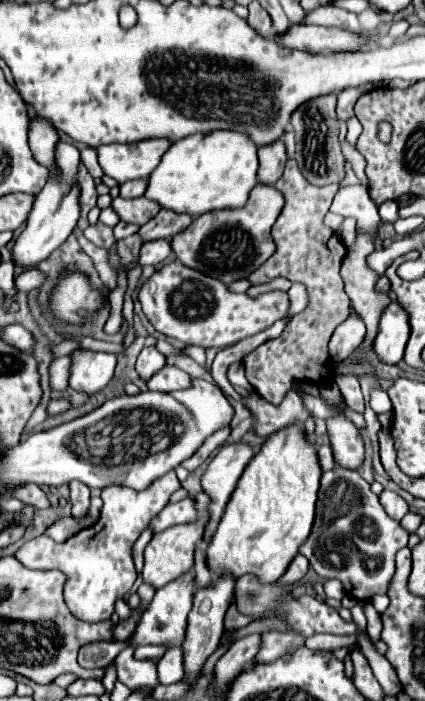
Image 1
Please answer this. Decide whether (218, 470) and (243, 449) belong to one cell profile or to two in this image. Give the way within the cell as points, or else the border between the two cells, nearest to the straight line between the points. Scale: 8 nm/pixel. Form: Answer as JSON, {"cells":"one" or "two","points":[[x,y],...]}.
{"cells":"one","points":[[229,471]]}

